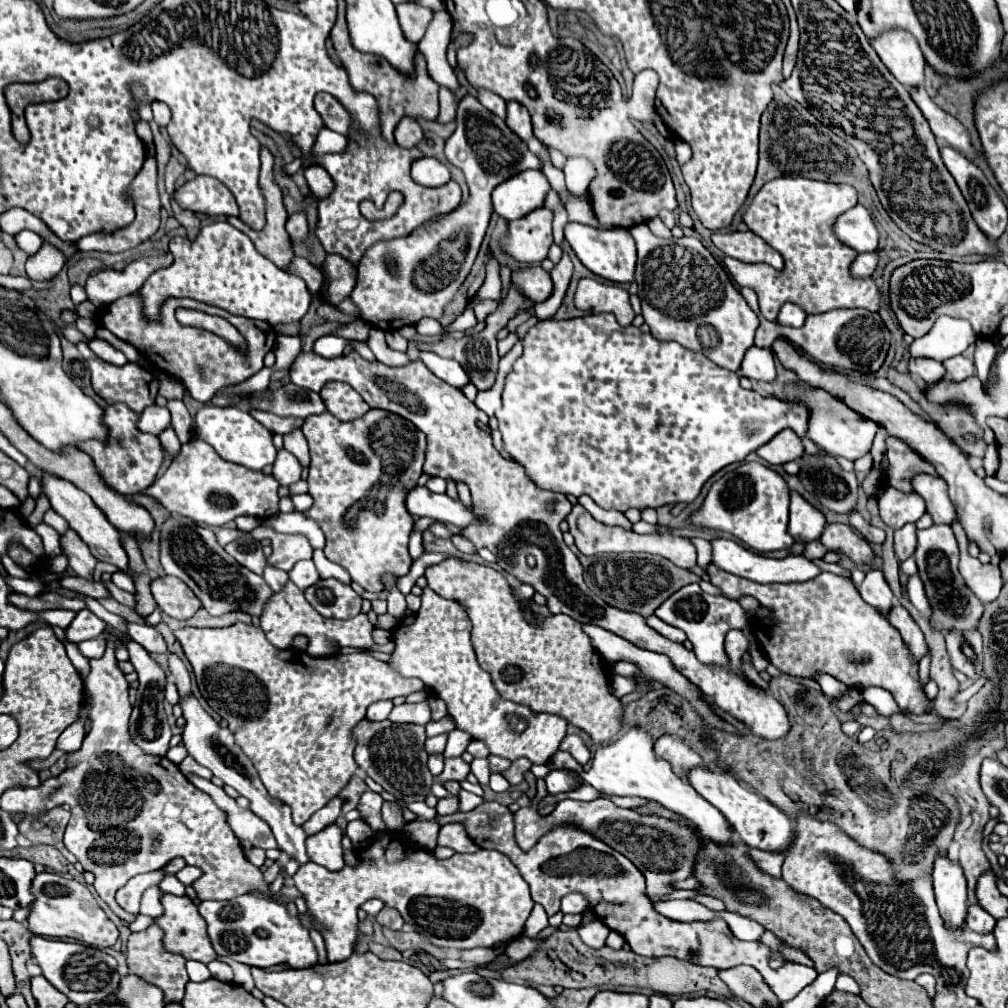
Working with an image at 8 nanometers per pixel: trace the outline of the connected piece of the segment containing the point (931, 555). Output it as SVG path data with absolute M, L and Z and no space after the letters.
M932 525L918 531L918 547L914 551L914 559L920 569L920 579L924 581L926 595L932 603L932 627L940 625L942 633L950 629L974 629L984 609L984 605L970 593L970 589L966 589L958 573L958 557L960 551L950 525Z

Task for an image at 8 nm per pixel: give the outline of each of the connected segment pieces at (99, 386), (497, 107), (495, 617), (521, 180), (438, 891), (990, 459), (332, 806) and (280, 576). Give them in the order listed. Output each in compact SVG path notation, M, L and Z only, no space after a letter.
M78 341L76 347L82 353L82 357L88 361L88 367L90 367L90 373L92 373L92 387L94 387L94 391L106 403L110 403L110 405L112 403L126 403L136 413L142 413L146 407L154 405L154 399L158 395L158 385L160 383L148 369L144 369L138 363L126 363L126 365L118 367L118 365L112 365L108 361L100 361L100 357L94 357L94 353L90 353L90 347L84 341Z
M476 89L476 93L478 93L480 103L482 103L486 109L490 109L492 113L496 113L498 117L504 119L504 113L506 113L506 101L504 101L500 95L496 95L494 91L488 91L488 89Z
M446 559L434 567L426 569L428 587L442 597L460 597L468 609L472 621L472 645L478 657L478 663L484 671L490 673L494 687L502 699L522 703L534 713L554 713L564 717L574 727L586 731L594 743L610 741L622 729L622 703L608 691L608 665L594 651L590 637L582 631L582 623L574 621L568 615L536 615L536 623L524 619L524 605L512 593L506 577L486 565L478 565L464 559Z
M526 169L524 173L516 173L492 191L494 211L508 221L520 219L530 211L542 207L546 189L550 189L550 183L542 171Z
M378 833L376 839L364 849L356 851L356 865L344 865L340 871L330 871L318 863L308 861L300 865L294 873L294 885L306 899L308 911L298 915L300 923L308 931L318 931L324 937L328 959L344 961L352 955L352 945L358 937L358 909L368 899L382 899L388 907L400 911L404 923L412 925L412 929L438 947L452 949L476 949L476 947L494 947L506 945L512 939L524 933L524 923L534 907L530 897L528 883L516 869L516 865L500 851L478 851L478 853L456 853L450 859L436 859L434 853L416 847L408 841L404 833Z
M988 445L986 453L984 453L984 469L986 469L986 475L994 475L996 473L996 469L998 469L996 445Z
M334 797L322 809L318 809L302 827L304 827L304 831L308 835L314 835L314 833L322 831L326 825L334 823L336 817L340 815L340 811L342 811L342 799L340 797Z
M266 565L266 569L264 569L264 581L268 583L268 587L272 589L272 591L278 591L278 589L282 589L282 585L288 581L288 573L286 571L282 571L282 569L278 569L278 567L274 567L274 565Z

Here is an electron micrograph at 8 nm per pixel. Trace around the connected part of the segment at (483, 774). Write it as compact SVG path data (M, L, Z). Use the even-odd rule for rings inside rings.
M474 759L474 775L480 785L489 783L490 769L488 769L486 759Z

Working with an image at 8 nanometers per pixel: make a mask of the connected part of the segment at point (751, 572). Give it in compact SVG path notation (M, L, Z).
M712 539L710 545L712 545L712 561L710 561L712 565L716 565L716 567L728 571L728 573L740 575L744 579L756 581L756 583L808 581L808 579L814 579L820 573L820 569L802 555L788 555L788 557L782 557L782 559L764 557L764 555L758 555L758 553L752 553L752 551L744 549L740 543L736 543L732 539Z

